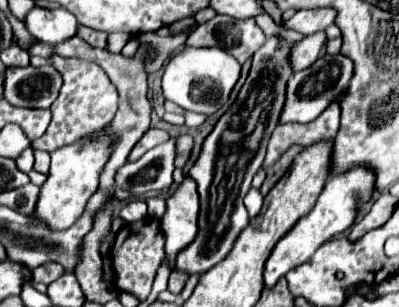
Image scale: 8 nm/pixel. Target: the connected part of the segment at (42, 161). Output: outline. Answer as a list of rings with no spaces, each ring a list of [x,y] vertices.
[[[36,150],[36,152],[34,152],[34,158],[36,158],[36,160],[34,160],[34,170],[36,170],[36,172],[42,172],[42,174],[48,174],[50,154]]]

